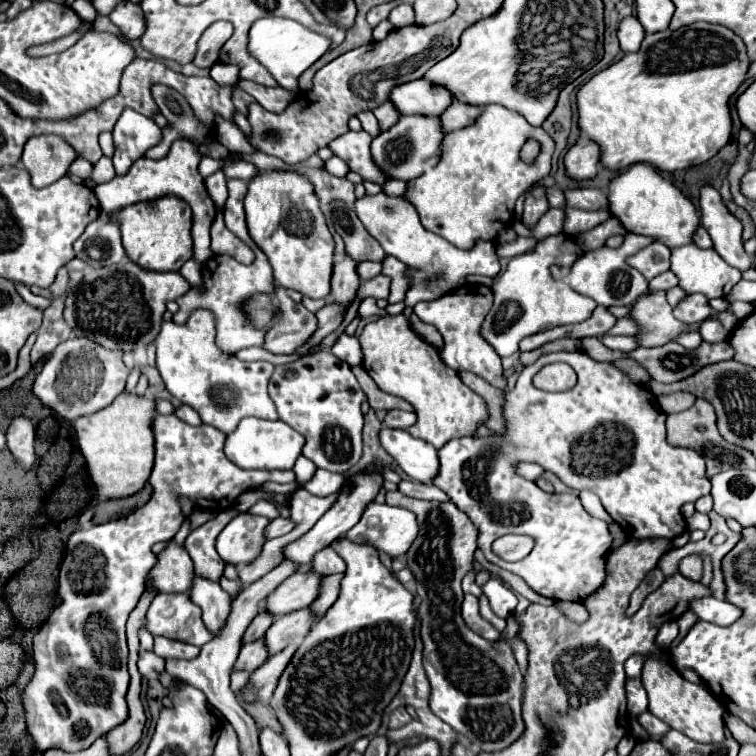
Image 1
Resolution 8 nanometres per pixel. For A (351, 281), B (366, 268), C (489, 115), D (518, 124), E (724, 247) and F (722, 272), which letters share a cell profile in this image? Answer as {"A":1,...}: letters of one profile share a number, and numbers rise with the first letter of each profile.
{"A":1,"B":2,"C":3,"D":3,"E":4,"F":5}

